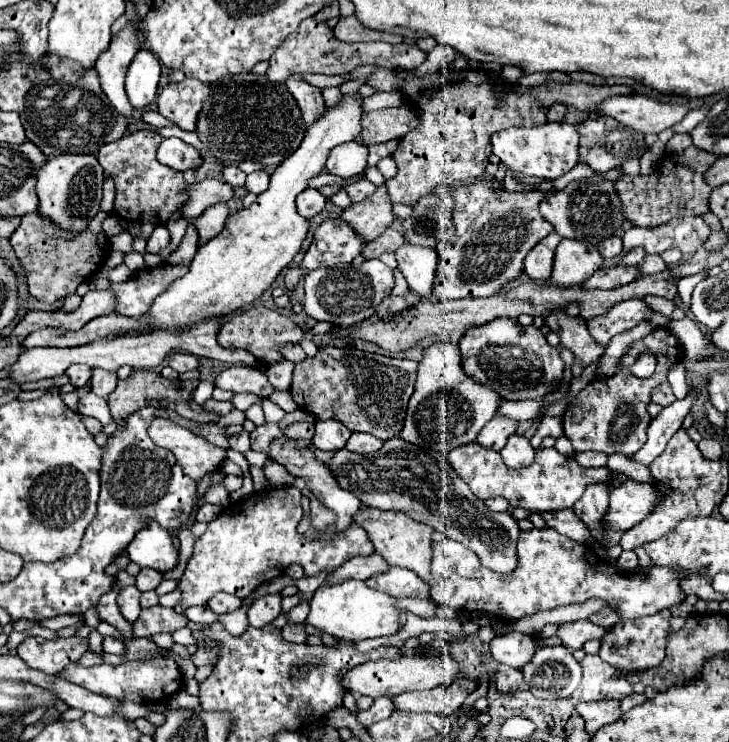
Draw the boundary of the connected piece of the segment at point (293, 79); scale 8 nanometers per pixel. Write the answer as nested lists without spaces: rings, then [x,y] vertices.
[[[291,75],[285,81],[285,85],[287,85],[289,93],[293,95],[293,99],[297,99],[297,105],[301,107],[303,123],[305,123],[305,129],[307,129],[309,125],[313,125],[325,113],[321,89],[309,85],[301,75]]]

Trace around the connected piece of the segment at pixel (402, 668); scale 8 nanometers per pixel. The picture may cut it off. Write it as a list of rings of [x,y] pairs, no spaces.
[[[401,655],[399,659],[379,659],[379,661],[369,661],[361,667],[353,667],[351,671],[345,673],[343,677],[343,687],[351,693],[359,695],[369,695],[373,699],[385,695],[385,697],[395,697],[405,691],[415,691],[415,689],[433,689],[439,685],[451,685],[461,671],[457,669],[457,661],[453,657],[445,655]]]

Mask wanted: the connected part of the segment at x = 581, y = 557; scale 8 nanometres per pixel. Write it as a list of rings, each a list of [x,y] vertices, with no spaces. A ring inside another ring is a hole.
[[[531,529],[521,531],[517,543],[517,567],[509,575],[497,575],[487,567],[481,567],[481,559],[473,555],[463,543],[453,539],[441,539],[433,543],[433,575],[439,579],[431,589],[431,597],[437,605],[447,605],[455,611],[481,611],[495,615],[497,619],[511,621],[537,611],[555,609],[559,605],[585,603],[587,599],[603,599],[621,619],[635,619],[643,615],[655,615],[661,609],[683,601],[685,593],[679,587],[677,575],[665,567],[653,567],[649,571],[619,573],[613,567],[601,563],[585,545],[557,533],[555,529]]]

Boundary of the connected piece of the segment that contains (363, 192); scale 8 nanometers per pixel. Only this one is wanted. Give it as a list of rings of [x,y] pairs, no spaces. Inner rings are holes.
[[[361,179],[361,181],[353,183],[353,185],[347,185],[345,191],[347,191],[349,199],[351,199],[353,203],[357,203],[357,201],[363,201],[365,197],[369,197],[369,195],[375,191],[375,185],[373,185],[371,181],[367,181],[367,179]]]

